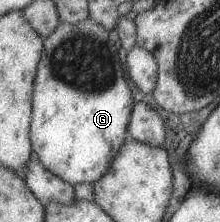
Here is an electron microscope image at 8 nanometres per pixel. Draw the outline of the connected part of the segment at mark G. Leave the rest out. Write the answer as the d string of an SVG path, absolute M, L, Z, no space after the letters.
M86 17L84 21L80 23L58 23L58 27L42 41L42 55L40 55L40 61L38 61L36 75L34 77L34 85L32 91L32 111L31 121L29 125L29 139L32 147L33 156L37 159L38 163L50 171L54 177L62 179L62 182L68 183L70 186L76 184L88 183L92 184L94 181L98 181L108 171L110 167L110 161L114 159L114 155L118 153L118 149L122 147L124 139L124 132L127 131L127 126L130 120L130 113L133 107L133 99L124 79L124 73L122 72L122 65L120 64L119 57L116 53L115 46L108 39L108 31L102 29L98 23L94 23L90 17Z

